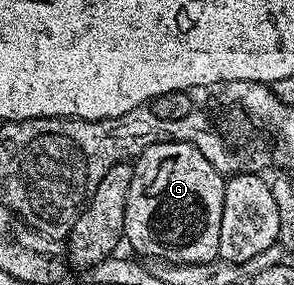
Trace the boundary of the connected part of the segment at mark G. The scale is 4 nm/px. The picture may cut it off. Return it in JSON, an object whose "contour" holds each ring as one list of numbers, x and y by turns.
{"contour":[[159,142,150,144,138,157,134,159,132,167,134,180,130,180,130,192,126,196,126,212,124,213,124,238,140,254,145,254,145,259,158,262,173,262,174,264,202,264,203,262,215,262,220,257,218,252,218,236,222,232,222,200,224,199,224,183,226,181,221,167,215,166,197,146,191,146,188,142]]}

